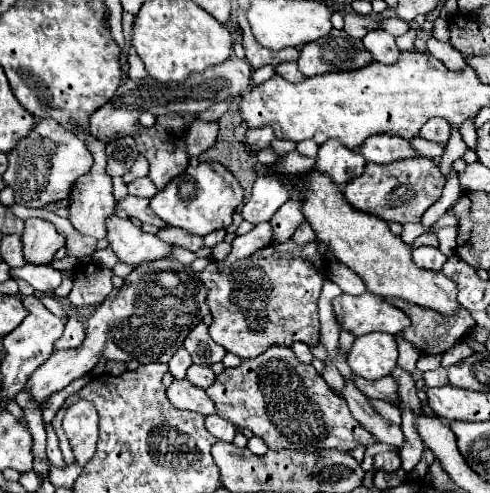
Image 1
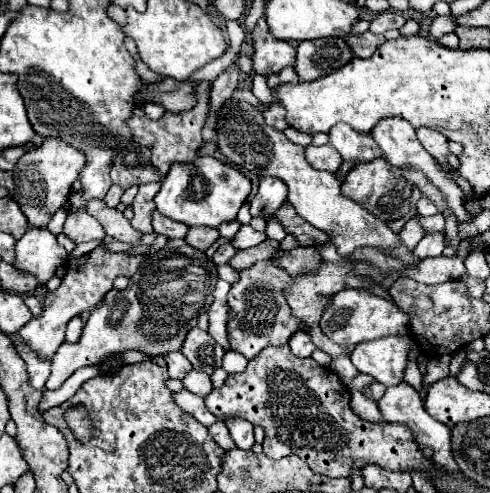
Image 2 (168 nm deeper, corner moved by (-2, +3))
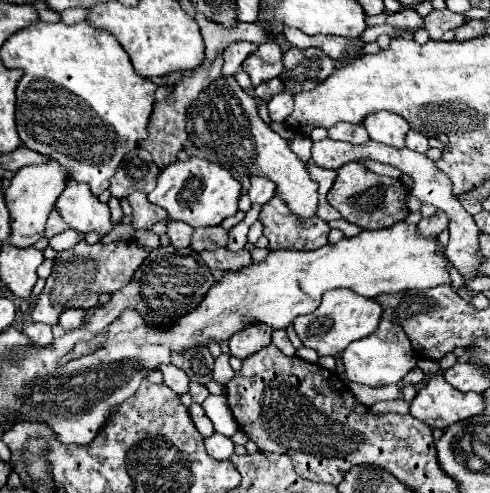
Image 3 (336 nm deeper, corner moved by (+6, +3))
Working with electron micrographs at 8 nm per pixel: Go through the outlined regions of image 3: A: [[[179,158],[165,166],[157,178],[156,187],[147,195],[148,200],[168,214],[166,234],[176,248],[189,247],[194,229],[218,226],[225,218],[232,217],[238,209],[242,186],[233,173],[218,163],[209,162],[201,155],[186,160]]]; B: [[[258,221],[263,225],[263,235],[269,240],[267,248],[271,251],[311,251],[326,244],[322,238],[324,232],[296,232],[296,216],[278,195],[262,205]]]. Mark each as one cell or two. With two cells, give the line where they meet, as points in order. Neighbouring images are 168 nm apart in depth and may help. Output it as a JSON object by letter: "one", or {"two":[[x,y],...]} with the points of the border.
{"A":{"two":[[168,219],[185,221],[193,229]]},"B":"one"}

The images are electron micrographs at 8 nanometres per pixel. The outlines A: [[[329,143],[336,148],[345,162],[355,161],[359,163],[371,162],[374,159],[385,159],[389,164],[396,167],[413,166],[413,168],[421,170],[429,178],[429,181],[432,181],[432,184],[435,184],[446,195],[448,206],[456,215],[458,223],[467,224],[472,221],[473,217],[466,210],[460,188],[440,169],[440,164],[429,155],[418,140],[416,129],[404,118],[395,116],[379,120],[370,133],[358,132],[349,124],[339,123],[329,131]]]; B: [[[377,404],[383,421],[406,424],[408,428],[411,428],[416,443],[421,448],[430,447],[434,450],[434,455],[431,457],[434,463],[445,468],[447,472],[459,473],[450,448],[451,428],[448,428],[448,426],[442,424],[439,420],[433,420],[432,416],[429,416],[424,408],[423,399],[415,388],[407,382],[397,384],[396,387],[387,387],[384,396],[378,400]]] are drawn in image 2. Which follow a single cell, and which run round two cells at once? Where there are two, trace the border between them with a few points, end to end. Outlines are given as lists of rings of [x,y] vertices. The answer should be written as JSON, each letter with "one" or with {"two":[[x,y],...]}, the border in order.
{"A":{"two":[[370,133],[378,146],[385,158]]},"B":"one"}

